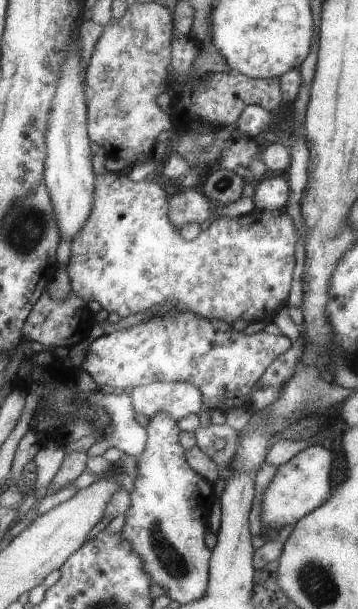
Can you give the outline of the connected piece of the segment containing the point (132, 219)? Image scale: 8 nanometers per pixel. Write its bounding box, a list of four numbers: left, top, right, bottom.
[67,172,299,324]

